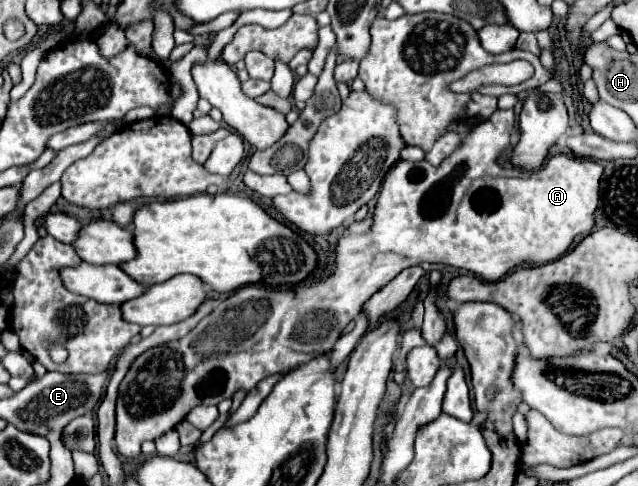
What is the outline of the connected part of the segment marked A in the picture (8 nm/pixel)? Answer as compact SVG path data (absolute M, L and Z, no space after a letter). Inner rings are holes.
M496 110L488 120L476 125L463 138L462 146L454 154L450 154L438 168L430 166L426 160L396 162L396 166L384 178L372 230L364 236L340 238L336 270L330 278L316 282L310 288L296 286L294 296L292 290L268 288L260 284L244 286L218 302L218 306L182 340L168 342L140 354L140 358L136 358L136 362L124 376L124 382L120 384L116 404L118 452L126 458L138 458L142 442L154 440L164 432L176 428L176 424L180 424L194 406L218 404L220 398L232 398L236 390L248 392L256 388L260 380L274 374L284 376L288 370L312 360L314 354L332 350L344 326L356 318L364 302L408 266L438 262L470 270L480 278L492 282L502 278L512 268L546 264L566 254L576 236L586 236L594 228L602 166L596 160L556 154L550 156L536 172L502 168L496 160L510 146L510 126L514 126L514 110Z

